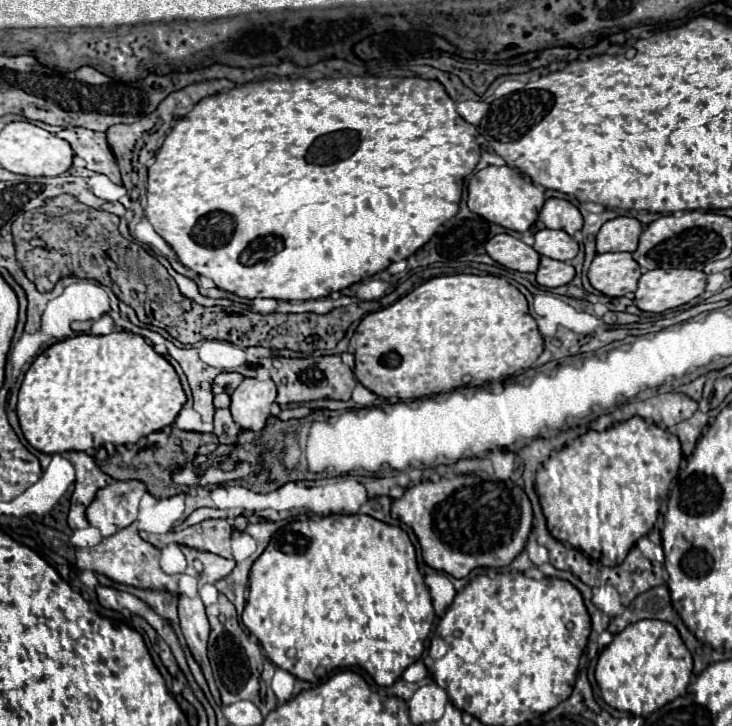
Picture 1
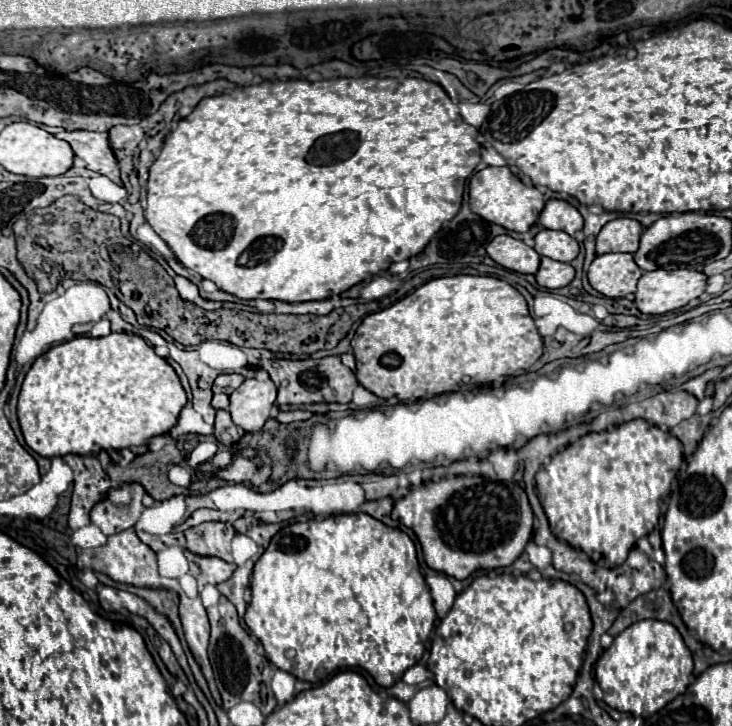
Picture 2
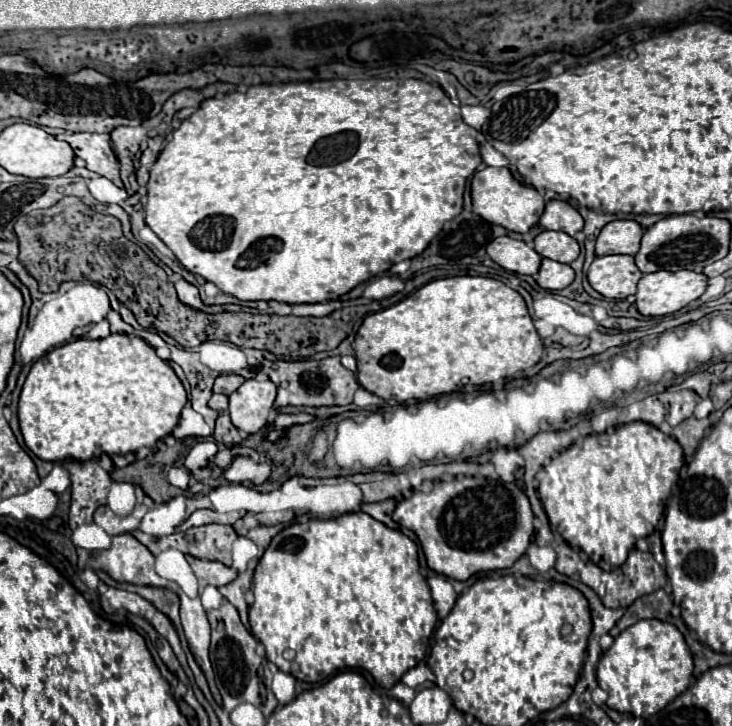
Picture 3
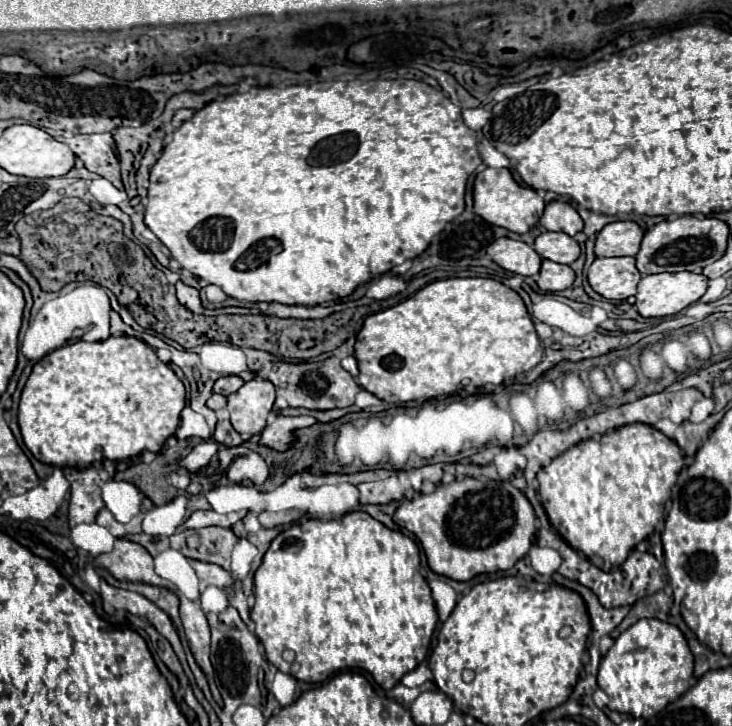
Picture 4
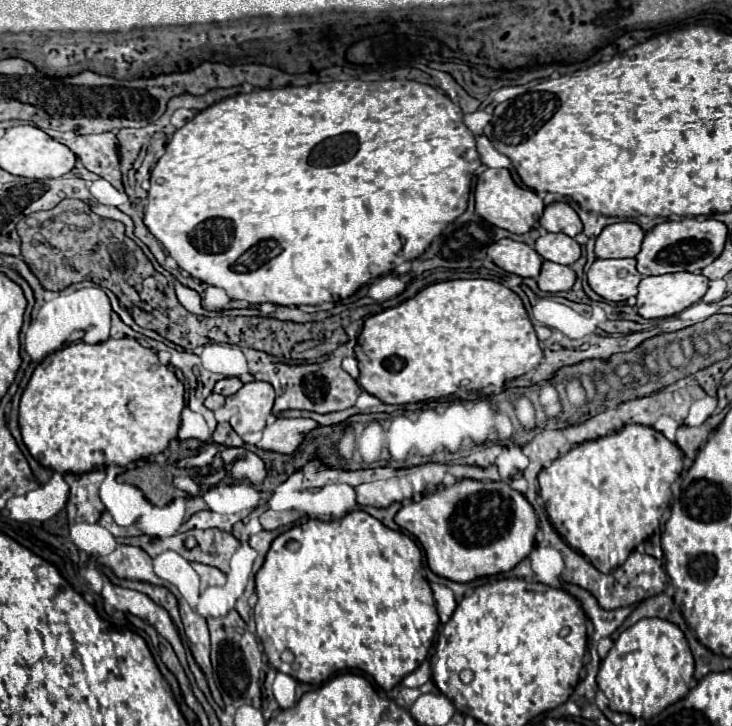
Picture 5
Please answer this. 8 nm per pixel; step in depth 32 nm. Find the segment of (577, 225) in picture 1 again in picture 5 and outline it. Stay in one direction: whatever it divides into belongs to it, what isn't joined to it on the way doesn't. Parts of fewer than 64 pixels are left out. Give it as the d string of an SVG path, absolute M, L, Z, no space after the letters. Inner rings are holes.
M556 202L556 204L546 206L540 218L540 226L546 232L564 232L572 238L582 232L582 222L578 214L566 202Z

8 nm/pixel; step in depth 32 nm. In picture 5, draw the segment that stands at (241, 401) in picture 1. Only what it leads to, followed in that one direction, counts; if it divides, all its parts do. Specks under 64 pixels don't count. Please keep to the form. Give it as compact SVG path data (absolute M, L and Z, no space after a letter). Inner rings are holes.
M248 382L236 394L226 398L226 410L230 412L230 426L236 434L244 436L248 432L260 432L266 426L266 418L270 416L274 406L274 388L268 382Z

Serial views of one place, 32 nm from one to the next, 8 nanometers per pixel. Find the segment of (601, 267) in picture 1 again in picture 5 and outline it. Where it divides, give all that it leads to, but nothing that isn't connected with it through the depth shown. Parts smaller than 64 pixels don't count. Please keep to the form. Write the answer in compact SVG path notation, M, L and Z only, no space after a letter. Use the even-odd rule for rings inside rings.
M598 258L588 270L590 288L606 302L626 302L636 296L640 280L634 258Z

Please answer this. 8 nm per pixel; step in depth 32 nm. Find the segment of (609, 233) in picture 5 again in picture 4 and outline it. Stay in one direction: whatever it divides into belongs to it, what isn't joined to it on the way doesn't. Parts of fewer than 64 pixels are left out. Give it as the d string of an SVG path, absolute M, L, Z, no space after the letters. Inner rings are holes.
M626 220L626 222L606 224L596 238L596 256L598 258L636 256L642 238L644 230L636 222Z

